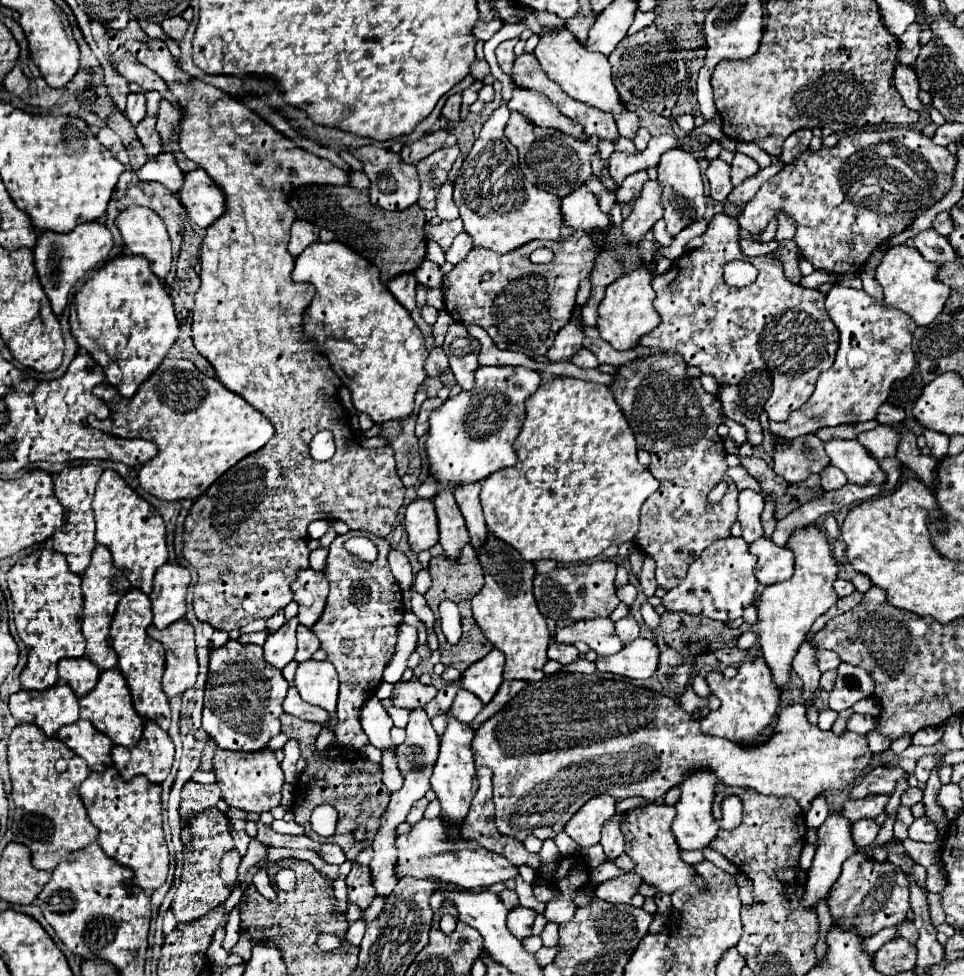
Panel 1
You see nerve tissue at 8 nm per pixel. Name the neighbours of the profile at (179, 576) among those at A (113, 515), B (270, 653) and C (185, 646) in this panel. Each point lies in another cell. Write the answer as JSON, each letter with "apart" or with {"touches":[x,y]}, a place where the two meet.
{"A":{"touches":[154,576]},"B":"apart","C":{"touches":[167,625]}}

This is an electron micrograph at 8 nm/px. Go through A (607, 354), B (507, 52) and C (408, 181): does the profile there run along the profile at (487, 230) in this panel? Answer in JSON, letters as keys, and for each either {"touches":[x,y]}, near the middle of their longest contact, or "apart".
{"A":"apart","B":{"touches":[496,55]},"C":"apart"}

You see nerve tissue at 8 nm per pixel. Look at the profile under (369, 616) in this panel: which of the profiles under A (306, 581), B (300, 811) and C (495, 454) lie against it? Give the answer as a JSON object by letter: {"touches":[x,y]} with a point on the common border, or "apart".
{"A":{"touches":[326,598]},"B":{"touches":[349,748]},"C":"apart"}

